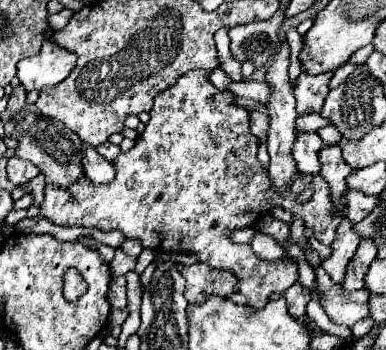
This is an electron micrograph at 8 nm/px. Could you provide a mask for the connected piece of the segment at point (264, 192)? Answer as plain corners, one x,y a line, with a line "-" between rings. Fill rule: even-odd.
189,71
173,87
161,91
161,95
153,99
153,107
149,111
151,119
147,121
143,133
137,137
135,147
129,149
127,153
119,153
111,161
115,167
115,179
111,183
95,185
87,177
81,177
79,181
75,181
65,189
55,185
45,185
41,217
63,227
91,225
101,231
121,231
127,239
137,239
143,245
143,249
153,249
155,253
181,253
181,251
193,253
201,263
209,263
215,269
225,269
237,275
239,279
239,285
235,287
237,293
245,295
247,307
257,311
267,305
269,295
273,291
277,293
285,291
299,279
299,275
295,275
295,265
291,269
291,263
275,263
259,259
255,253
251,253
249,245
233,243
229,233
253,227
261,217
269,213
271,207
281,207
299,217
305,227
313,229
315,237
323,245
331,245
335,239
337,219
341,219
341,213
333,215
333,203
327,193
329,185
321,175
299,175
297,179
293,179
293,183
285,193
279,193
271,185
267,169
263,169
263,165
257,159
259,139
249,131
247,109
237,105
235,95
215,89
199,73
207,71
-
307,185
315,189
315,195
309,203
305,203
305,207
301,207
295,201
295,197

